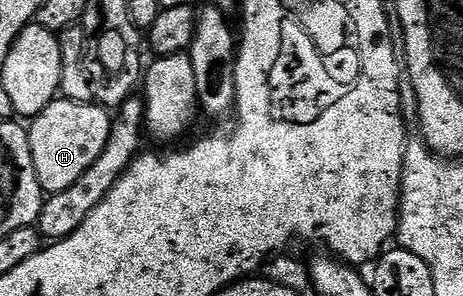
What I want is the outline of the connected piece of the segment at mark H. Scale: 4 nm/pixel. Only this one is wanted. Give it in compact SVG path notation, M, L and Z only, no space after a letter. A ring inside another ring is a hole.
M56 99L33 118L27 138L31 144L33 167L44 194L60 193L73 187L73 183L77 183L77 179L81 179L81 175L85 175L85 171L97 163L111 138L113 117L107 113L110 112L104 106L91 101L77 103Z

